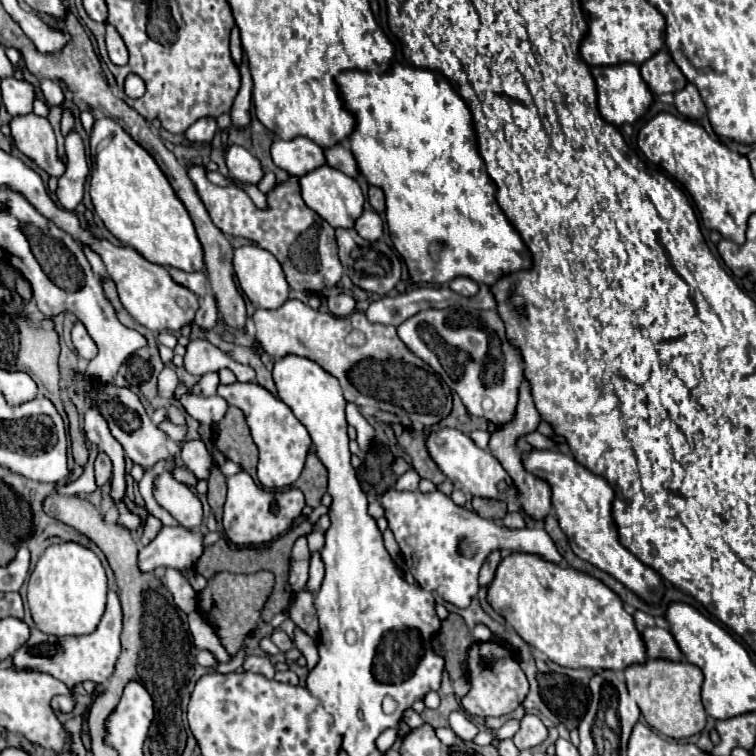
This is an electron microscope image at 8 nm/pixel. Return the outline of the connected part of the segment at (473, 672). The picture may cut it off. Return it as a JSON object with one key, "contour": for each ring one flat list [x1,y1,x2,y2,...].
{"contour":[[498,641,472,643,466,655,466,675,470,679,470,691,460,699,462,709,476,717,502,717,508,711,522,705,528,693,528,679,512,655,512,651]]}

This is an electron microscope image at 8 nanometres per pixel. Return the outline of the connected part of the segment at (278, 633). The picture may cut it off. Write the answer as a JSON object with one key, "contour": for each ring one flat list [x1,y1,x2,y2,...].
{"contour":[[274,629,272,631,272,635,270,635,270,639,276,643,276,647,280,649,280,651,288,651,288,649,292,649,294,645,292,645,292,641,288,639,288,635,282,631,282,629]]}

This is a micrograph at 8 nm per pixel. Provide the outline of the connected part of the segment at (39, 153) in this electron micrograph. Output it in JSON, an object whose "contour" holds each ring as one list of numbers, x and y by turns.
{"contour":[[18,115,10,121,14,145,32,159,40,169,52,177,60,177,66,171,66,165,58,157,56,137,48,119,30,115]]}

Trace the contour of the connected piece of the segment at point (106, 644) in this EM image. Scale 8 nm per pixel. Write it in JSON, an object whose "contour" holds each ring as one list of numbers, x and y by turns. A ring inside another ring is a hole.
{"contour":[[108,591,108,605,106,605,106,613,100,621,100,625,96,627,96,631,92,631,90,635,80,635,80,637,54,637,47,635,38,629,31,630,27,643,22,646,20,651,16,651,14,666,17,670,30,669,30,671,42,671,48,673,56,679,60,679,66,685,74,685,78,681,96,681,96,683,104,683,112,671,114,671,114,663,120,655,120,631,122,631,122,607,120,607,120,599,116,591],[38,645,50,645,56,649,54,655,42,655,42,653,30,653,30,649,38,647]]}

